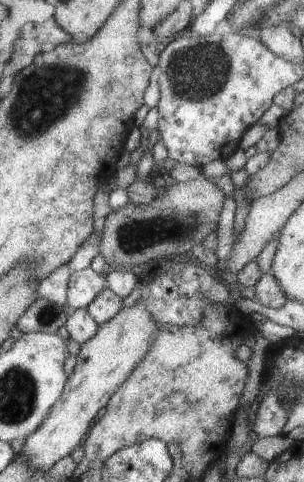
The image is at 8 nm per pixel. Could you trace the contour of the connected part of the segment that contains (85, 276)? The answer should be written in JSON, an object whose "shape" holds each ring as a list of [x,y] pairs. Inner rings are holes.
{"shape":[[[90,267],[70,275],[67,305],[74,311],[86,308],[106,285],[105,273],[97,273]]]}

